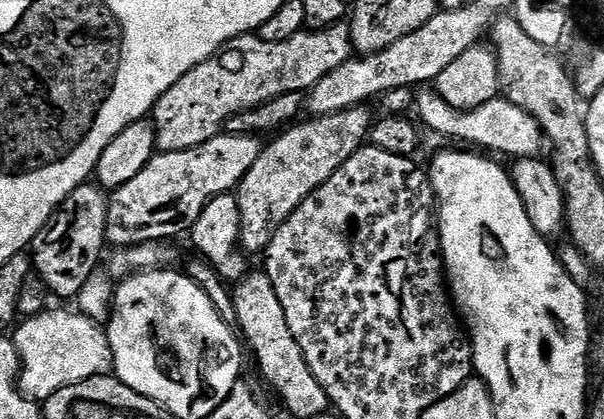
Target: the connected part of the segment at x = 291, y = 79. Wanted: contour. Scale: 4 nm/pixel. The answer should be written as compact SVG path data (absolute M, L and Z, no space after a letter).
M346 23L333 25L330 29L303 31L292 35L292 39L284 39L284 43L268 43L257 35L243 35L232 39L227 43L225 49L217 54L216 59L211 59L200 63L196 67L192 67L192 71L188 71L188 75L184 75L184 79L180 79L175 85L168 87L168 91L164 91L162 98L154 105L152 124L154 126L154 134L156 135L156 143L158 144L157 152L171 153L172 151L188 151L192 147L200 147L200 143L208 143L208 139L219 136L223 132L227 119L232 115L236 115L240 111L248 111L252 107L260 107L264 103L276 99L276 95L288 95L289 93L302 93L303 91L313 90L314 85L320 83L320 79L324 79L324 75L328 75L328 71L336 71L336 67L340 67L346 61L349 61L353 53L354 44L350 38L350 26Z

